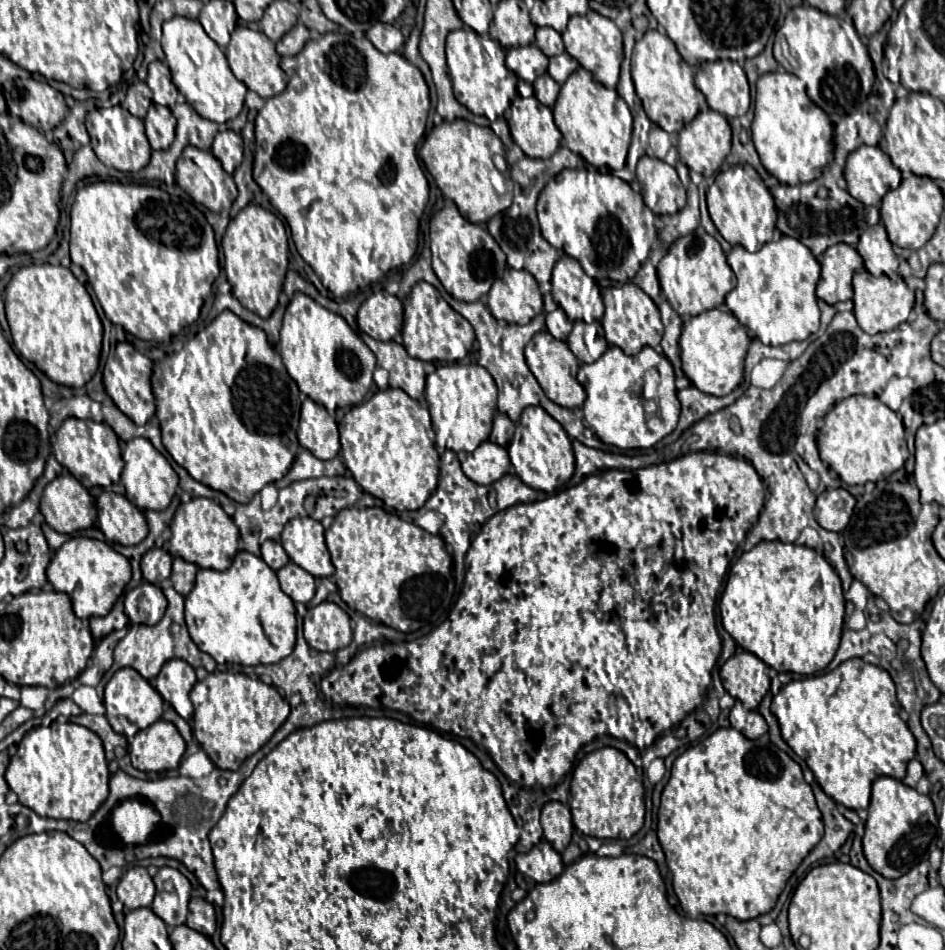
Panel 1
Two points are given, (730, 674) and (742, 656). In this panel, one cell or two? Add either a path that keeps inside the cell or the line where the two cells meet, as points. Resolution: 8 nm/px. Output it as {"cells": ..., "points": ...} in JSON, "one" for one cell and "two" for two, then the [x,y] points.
{"cells":"one","points":[[735,664]]}

